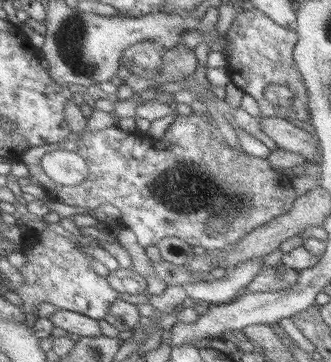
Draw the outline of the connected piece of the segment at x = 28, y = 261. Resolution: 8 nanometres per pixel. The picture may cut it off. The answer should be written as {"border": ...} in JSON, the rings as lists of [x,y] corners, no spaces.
{"border":[[[46,227],[41,231],[25,228],[20,240],[19,252],[25,261],[17,267],[20,286],[16,294],[21,299],[24,313],[36,313],[39,303],[51,303],[57,310],[72,311],[98,320],[104,319],[109,306],[119,300],[119,293],[107,283],[105,277],[91,269],[88,255],[77,249],[78,242],[58,236]]]}

